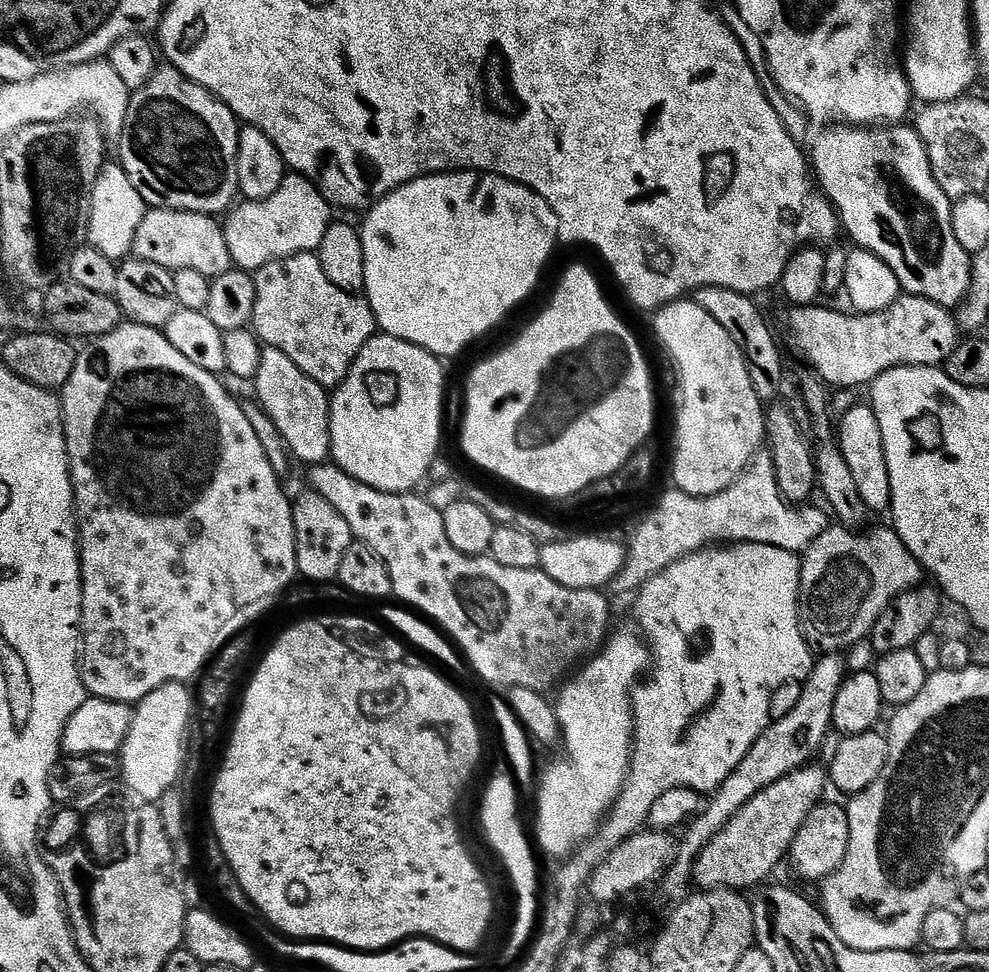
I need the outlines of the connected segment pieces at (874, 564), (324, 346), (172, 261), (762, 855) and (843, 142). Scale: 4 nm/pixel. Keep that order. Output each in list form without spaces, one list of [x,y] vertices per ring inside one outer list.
[[[829,526],[803,553],[800,566],[800,618],[804,635],[813,649],[832,654],[860,639],[871,637],[872,628],[903,592],[921,583],[922,566],[905,546],[895,527],[876,528],[865,536],[847,526]]]
[[[299,252],[296,256],[288,256],[284,260],[270,262],[266,266],[259,268],[255,273],[255,277],[256,301],[254,302],[254,314],[252,315],[251,327],[254,329],[256,335],[260,337],[260,343],[270,348],[282,350],[307,376],[314,378],[314,382],[321,384],[324,389],[335,390],[339,388],[341,382],[350,374],[350,370],[354,366],[354,362],[358,358],[362,346],[366,346],[366,342],[370,342],[372,337],[377,335],[378,332],[376,316],[372,312],[372,307],[368,304],[367,299],[363,295],[353,294],[342,290],[338,286],[334,286],[334,282],[330,282],[330,278],[326,276],[326,270],[322,268],[322,262],[316,252]]]
[[[152,208],[144,216],[142,226],[134,240],[131,255],[138,260],[154,262],[169,268],[175,274],[178,270],[198,270],[209,278],[215,278],[233,271],[234,259],[228,243],[225,225],[219,224],[216,216],[201,212],[179,212],[173,208]]]
[[[816,767],[799,768],[750,798],[744,809],[705,846],[704,853],[696,859],[694,884],[697,884],[697,889],[749,890],[755,884],[763,885],[763,880],[783,860],[785,863],[798,830],[802,830],[802,822],[806,822],[813,808],[825,799],[824,787],[830,784],[829,773]]]
[[[832,126],[829,132],[824,132],[815,140],[810,148],[810,160],[814,165],[814,176],[822,189],[823,195],[832,202],[832,207],[836,209],[843,227],[857,240],[859,247],[865,252],[873,252],[882,258],[898,278],[901,289],[910,296],[925,296],[927,300],[932,300],[942,307],[952,310],[963,304],[967,299],[972,286],[972,256],[954,238],[954,222],[952,221],[953,201],[948,199],[948,195],[938,186],[934,178],[934,170],[930,166],[930,158],[926,154],[926,146],[922,138],[916,133],[915,127],[908,126]]]

